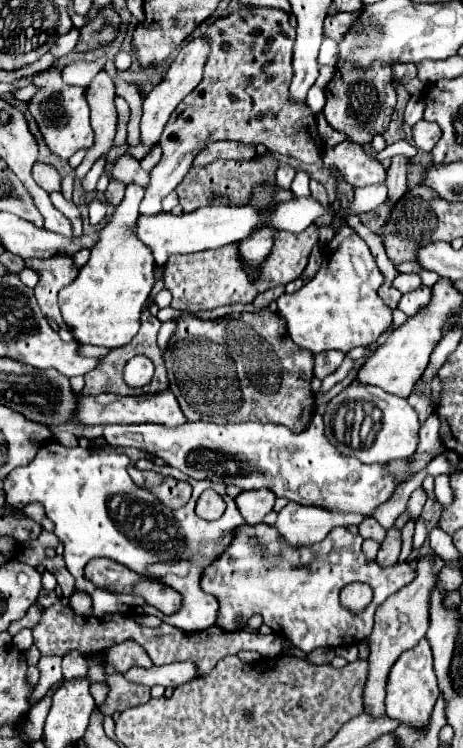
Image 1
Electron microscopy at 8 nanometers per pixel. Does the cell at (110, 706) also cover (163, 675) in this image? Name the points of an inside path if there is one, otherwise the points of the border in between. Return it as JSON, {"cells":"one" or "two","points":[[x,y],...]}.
{"cells":"two","points":[[124,675],[124,678],[126,680],[129,680],[130,682],[136,684],[143,684],[144,686],[149,686],[151,689]]}

